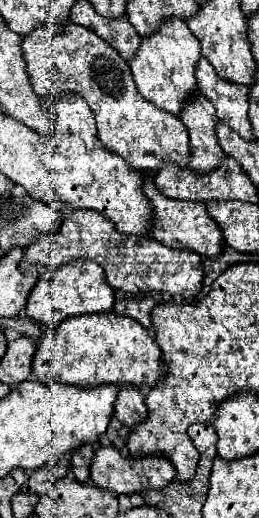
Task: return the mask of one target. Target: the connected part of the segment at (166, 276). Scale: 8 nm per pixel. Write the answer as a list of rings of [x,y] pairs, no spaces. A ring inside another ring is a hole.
[[[77,209],[69,219],[63,221],[59,233],[47,233],[33,241],[25,249],[21,263],[59,267],[71,259],[93,259],[97,261],[107,281],[113,289],[123,289],[129,293],[151,293],[167,291],[171,295],[181,295],[185,299],[197,295],[203,285],[201,255],[189,249],[171,249],[145,235],[125,235],[119,233],[113,221],[105,219],[101,213],[91,209]]]

